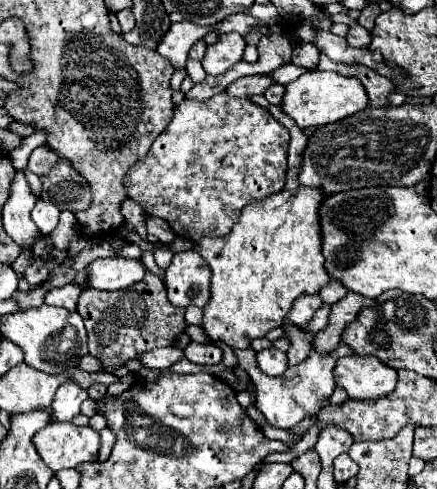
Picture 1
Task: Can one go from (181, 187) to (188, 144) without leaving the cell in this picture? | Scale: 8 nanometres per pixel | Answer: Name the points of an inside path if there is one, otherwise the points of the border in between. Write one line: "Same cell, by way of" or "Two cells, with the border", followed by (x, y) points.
Same cell, by way of (179, 181)

